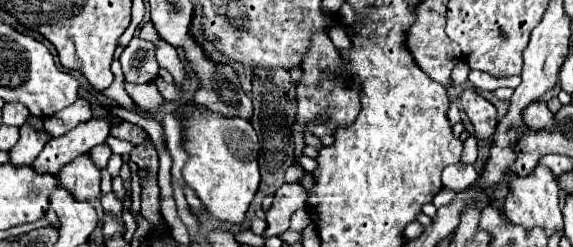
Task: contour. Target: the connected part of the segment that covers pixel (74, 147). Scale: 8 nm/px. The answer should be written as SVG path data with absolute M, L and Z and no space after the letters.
M89 119L61 137L51 137L37 159L31 163L31 167L37 173L51 173L57 177L63 165L93 149L95 145L105 143L105 139L109 137L109 129L109 119Z

